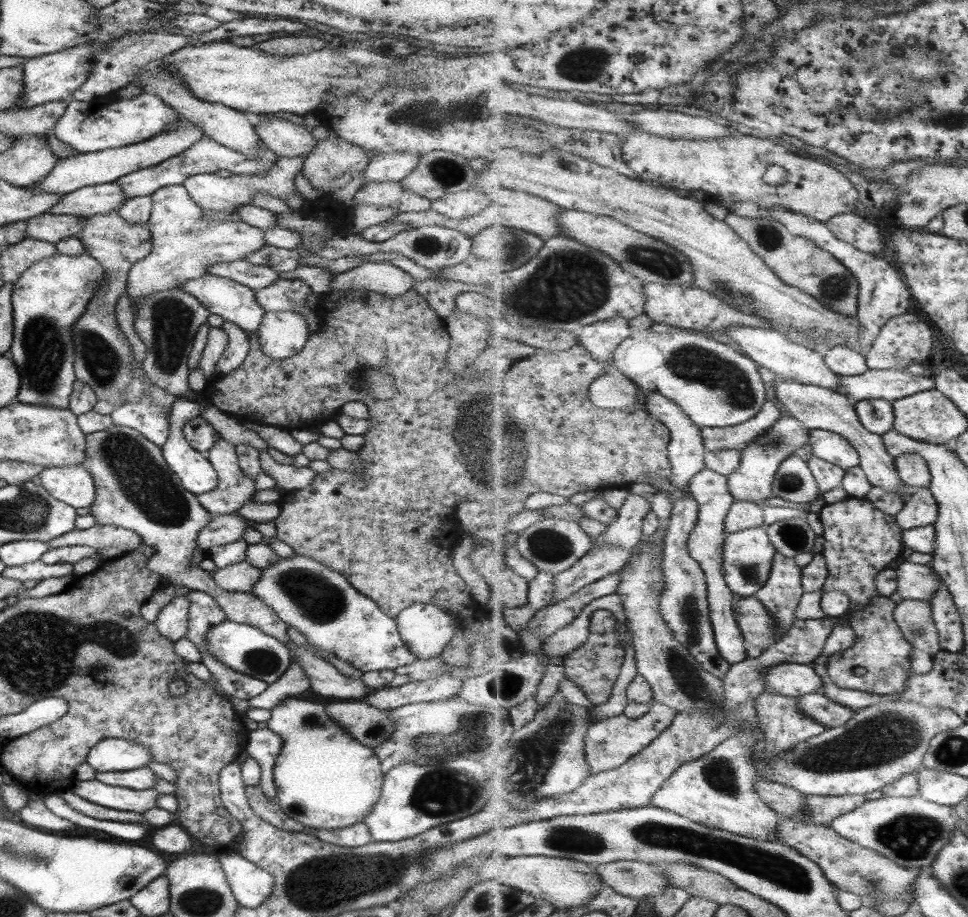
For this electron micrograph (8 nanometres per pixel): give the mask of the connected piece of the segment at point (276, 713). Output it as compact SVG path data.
M299 696L285 697L280 700L270 710L270 717L265 724L282 740L282 746L272 768L275 800L279 810L287 818L305 826L307 831L339 830L363 822L375 802L379 800L383 786L384 774L381 772L379 759L373 751L351 740L346 731L326 715L323 705L315 701L309 702Z

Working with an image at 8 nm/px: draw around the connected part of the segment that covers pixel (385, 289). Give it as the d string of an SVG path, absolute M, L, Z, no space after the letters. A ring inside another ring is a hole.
M362 261L347 272L333 273L329 279L329 289L368 290L381 297L395 299L414 286L414 280L400 268L388 262Z

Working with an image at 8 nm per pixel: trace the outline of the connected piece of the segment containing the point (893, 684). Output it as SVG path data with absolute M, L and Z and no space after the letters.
M876 594L864 610L854 612L850 626L855 632L853 646L833 653L827 665L830 677L841 688L867 691L890 698L906 689L911 671L912 644L902 633L895 620L894 610L898 604L888 596Z

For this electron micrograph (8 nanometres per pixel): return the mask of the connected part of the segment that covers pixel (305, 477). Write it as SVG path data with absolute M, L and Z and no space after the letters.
M259 453L260 470L270 476L275 482L275 489L284 491L301 490L309 486L315 478L316 472L308 466L297 468L293 465L281 465L267 454Z

